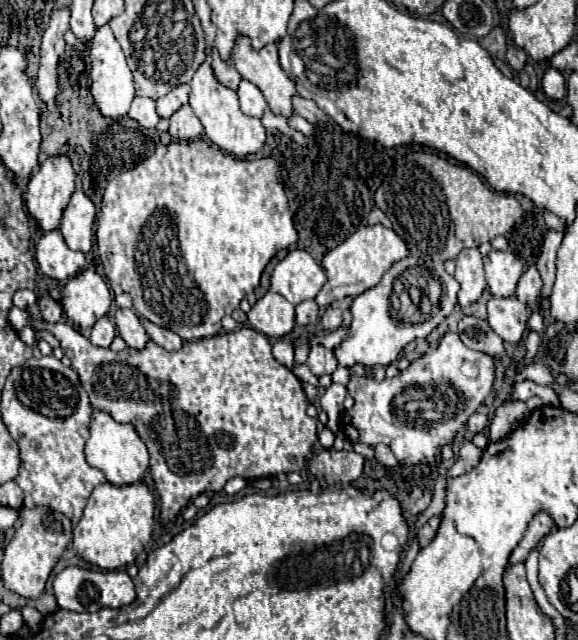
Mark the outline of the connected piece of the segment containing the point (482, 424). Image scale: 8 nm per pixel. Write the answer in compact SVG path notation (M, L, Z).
M473 413L469 419L467 419L467 429L471 433L481 433L489 423L489 417L485 413Z

